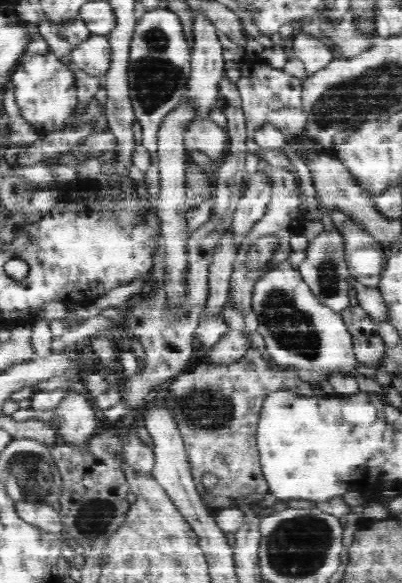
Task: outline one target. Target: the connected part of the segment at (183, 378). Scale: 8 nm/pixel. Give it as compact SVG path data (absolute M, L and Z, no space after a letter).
M248 348L241 360L233 365L197 365L191 373L181 373L175 379L171 379L165 386L164 407L170 411L176 429L183 438L190 470L196 483L197 491L204 494L207 491L201 479L205 473L213 473L217 477L217 483L209 488L211 495L230 496L231 499L251 495L251 493L268 493L267 480L264 478L260 464L260 453L256 443L256 429L258 427L260 408L269 393L273 391L292 391L299 393L301 379L297 377L295 368L280 368L270 363L256 348Z

